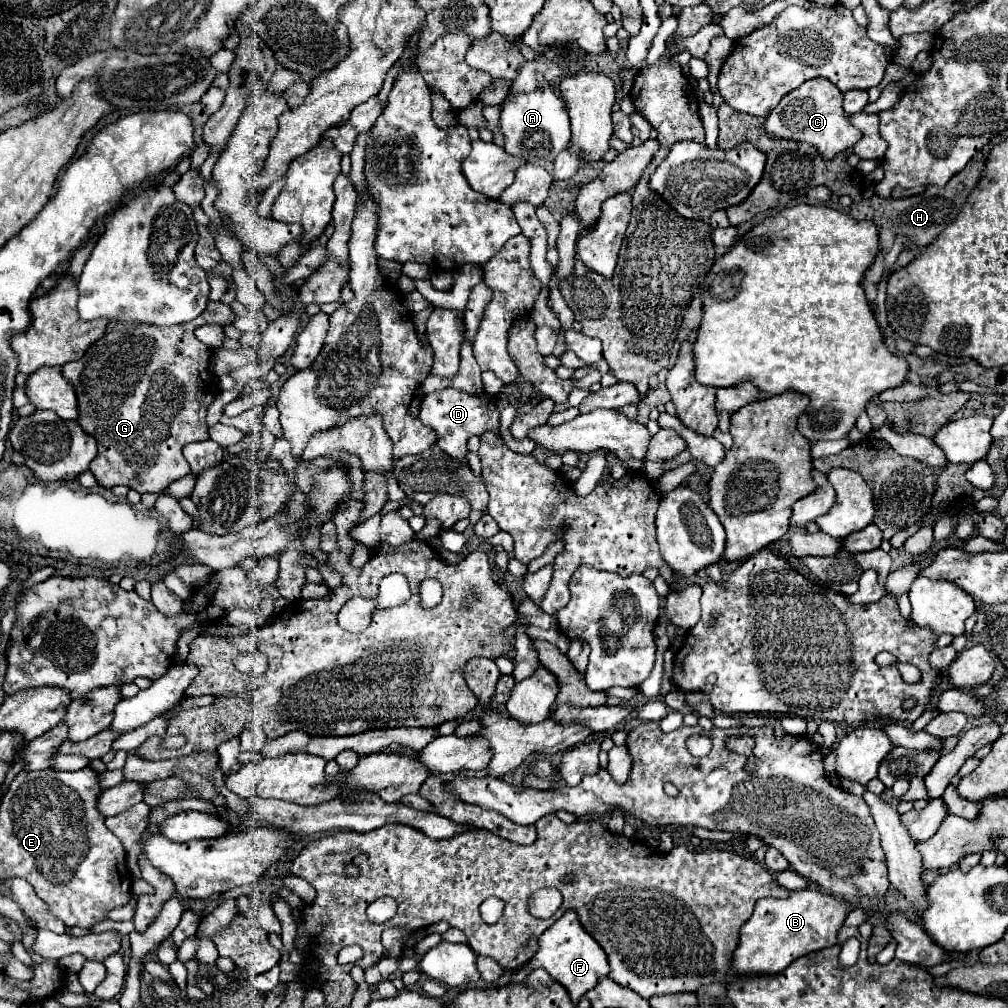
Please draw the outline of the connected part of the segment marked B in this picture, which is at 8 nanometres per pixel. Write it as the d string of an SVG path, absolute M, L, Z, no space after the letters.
M811 889L791 891L785 899L759 899L747 925L741 929L739 947L733 955L733 971L739 975L781 973L795 959L837 945L837 931L843 927L847 913L853 911L845 899Z

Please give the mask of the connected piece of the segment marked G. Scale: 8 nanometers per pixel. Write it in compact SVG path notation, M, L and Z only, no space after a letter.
M207 303L207 309L195 321L171 327L115 323L79 361L61 367L61 375L75 387L79 399L77 423L87 429L99 445L99 453L91 461L91 473L97 477L99 485L107 489L113 485L127 485L139 493L163 493L173 481L189 473L189 463L181 453L183 443L205 441L209 437L205 415L207 407L219 395L219 379L217 375L213 379L209 367L213 351L203 347L195 337L195 329L207 323L231 325L233 321L235 313L229 305Z

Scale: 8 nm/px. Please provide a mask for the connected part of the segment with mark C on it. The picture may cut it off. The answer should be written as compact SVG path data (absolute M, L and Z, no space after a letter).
M821 77L807 81L789 95L785 95L765 119L765 129L771 135L783 139L811 143L825 159L831 159L845 149L851 149L861 137L859 129L849 123L849 115L843 111L843 93L829 79Z

